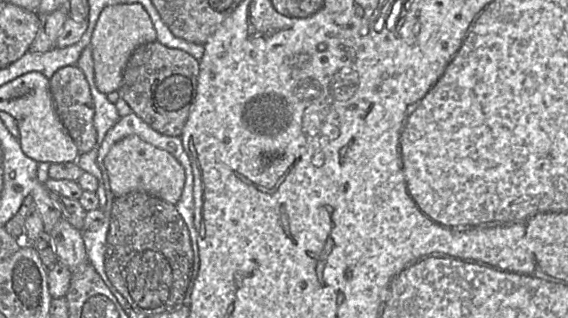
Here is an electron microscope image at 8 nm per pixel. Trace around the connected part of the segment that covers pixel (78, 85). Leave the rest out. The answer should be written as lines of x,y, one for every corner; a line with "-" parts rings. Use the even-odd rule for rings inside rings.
65,66
57,70
49,82
55,110
80,154
91,151
97,145
97,133
93,124
94,103
84,73
77,66

